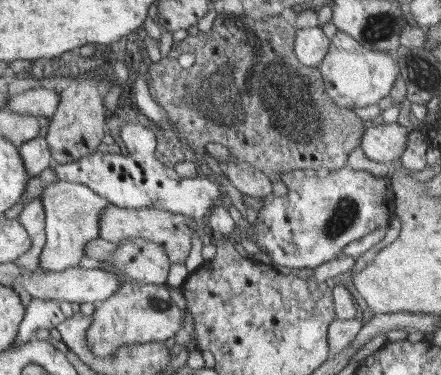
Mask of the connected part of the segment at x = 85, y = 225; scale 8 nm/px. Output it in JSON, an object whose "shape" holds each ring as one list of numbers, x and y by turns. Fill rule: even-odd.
{"shape":[[60,179,47,185,38,198,42,200,45,209,47,232,47,245,39,257,40,270,64,271,80,266,80,259,86,254,86,244,100,235,100,217,103,215,103,209,112,204,111,201,87,185]]}

